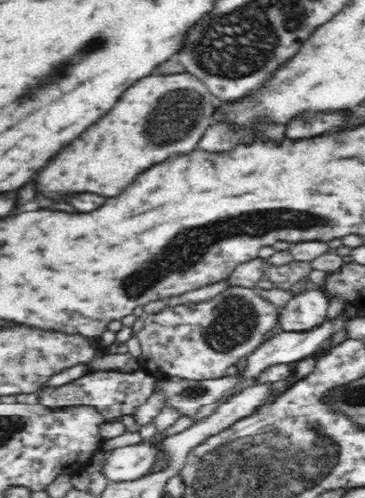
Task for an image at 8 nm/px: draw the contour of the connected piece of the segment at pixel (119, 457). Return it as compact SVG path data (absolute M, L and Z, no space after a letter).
M154 443L123 446L107 454L102 472L109 482L138 480L152 472L161 456L160 447Z

